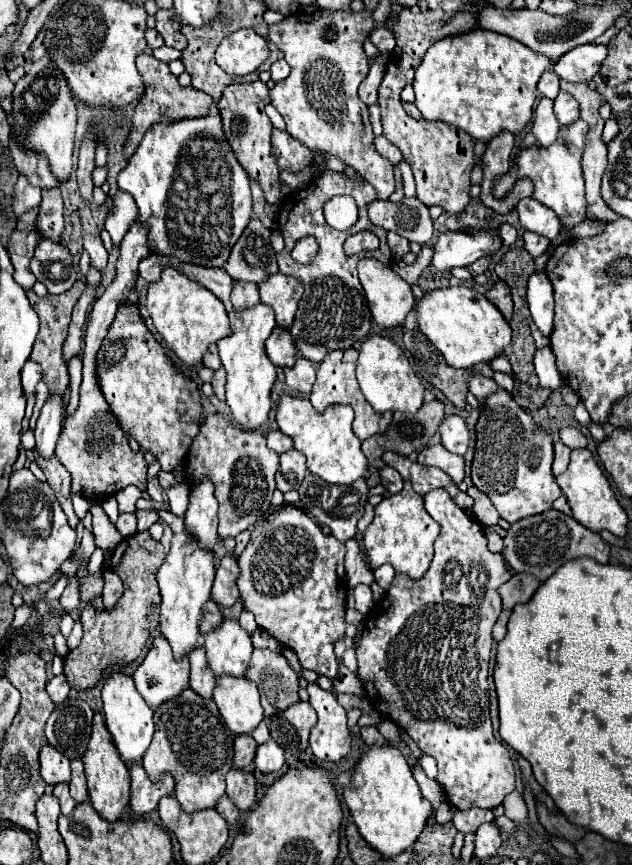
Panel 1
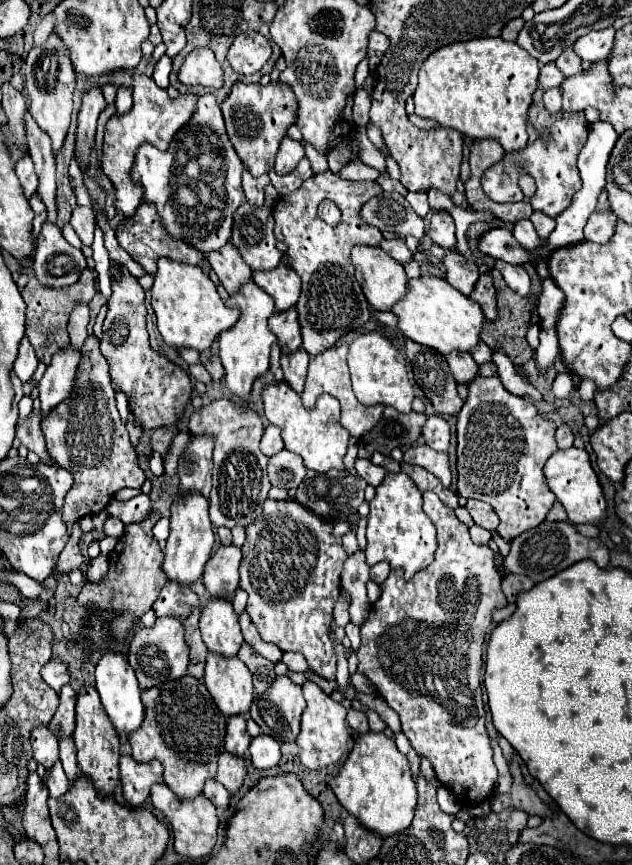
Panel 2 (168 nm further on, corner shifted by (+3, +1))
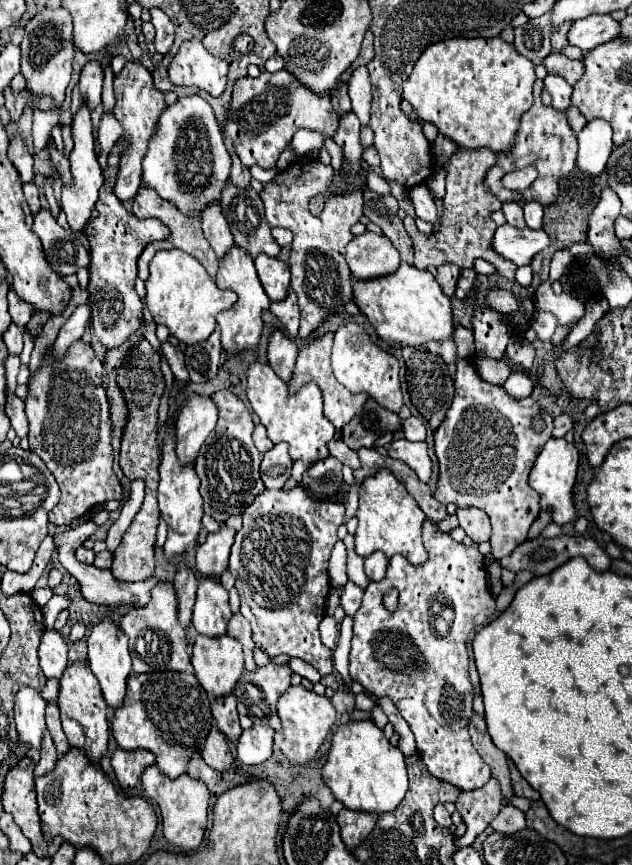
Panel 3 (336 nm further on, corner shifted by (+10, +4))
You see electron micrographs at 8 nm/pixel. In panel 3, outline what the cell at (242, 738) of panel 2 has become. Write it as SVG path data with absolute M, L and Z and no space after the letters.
M228 695L226 699L218 699L212 703L212 715L218 723L218 729L226 735L230 743L238 743L240 739L240 723L238 723L238 711L236 711L236 697Z

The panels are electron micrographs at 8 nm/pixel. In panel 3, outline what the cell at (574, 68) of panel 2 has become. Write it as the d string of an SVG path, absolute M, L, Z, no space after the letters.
M566 23L558 31L554 31L554 35L552 35L552 49L554 51L562 51L568 45L568 29L570 29L570 23Z

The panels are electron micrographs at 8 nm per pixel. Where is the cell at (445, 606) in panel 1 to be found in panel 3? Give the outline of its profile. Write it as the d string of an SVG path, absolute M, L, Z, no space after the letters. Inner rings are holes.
M430 517L422 525L424 547L430 557L422 565L410 565L406 557L394 555L390 559L386 577L378 583L370 583L364 591L362 607L354 615L354 637L350 651L350 677L358 679L364 689L376 699L388 697L410 725L416 737L416 749L428 771L460 791L472 791L482 787L490 779L490 765L478 755L470 741L468 723L474 715L472 709L472 683L468 677L468 641L486 619L494 613L494 597L486 585L484 555L476 547L456 543L450 533L440 531L438 523ZM390 589L400 591L396 611L384 607L384 595Z

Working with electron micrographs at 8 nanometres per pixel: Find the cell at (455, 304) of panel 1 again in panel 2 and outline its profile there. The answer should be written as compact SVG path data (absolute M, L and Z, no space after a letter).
M419 276L409 280L405 298L395 302L391 312L397 316L397 328L403 332L403 336L441 354L447 354L449 350L469 352L471 348L475 348L485 322L485 316L477 302L463 296L445 278L437 276Z

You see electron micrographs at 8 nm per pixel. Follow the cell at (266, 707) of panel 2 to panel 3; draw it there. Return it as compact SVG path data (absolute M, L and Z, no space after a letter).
M268 663L258 671L244 671L234 695L238 699L238 713L248 715L256 725L268 725L274 731L282 727L276 703L290 687L290 667Z

